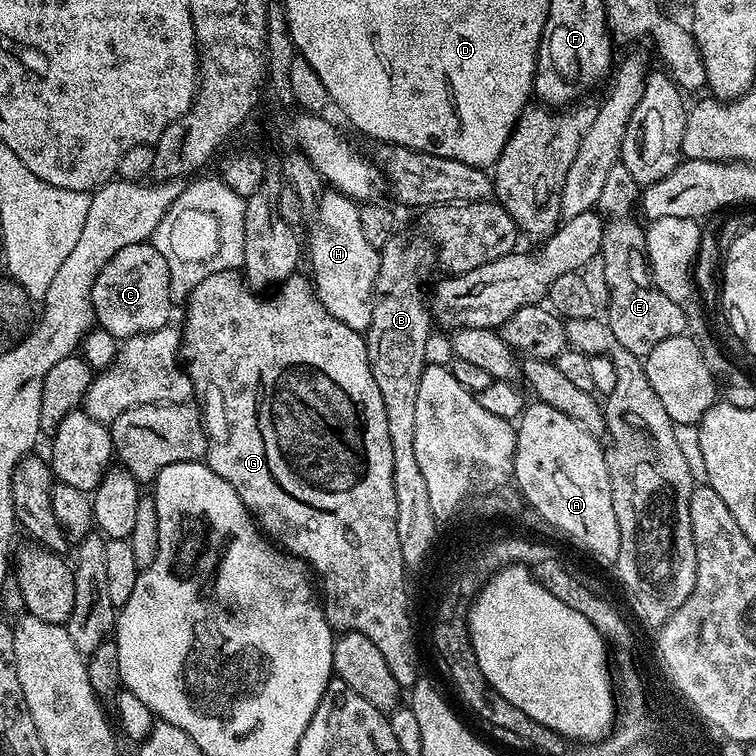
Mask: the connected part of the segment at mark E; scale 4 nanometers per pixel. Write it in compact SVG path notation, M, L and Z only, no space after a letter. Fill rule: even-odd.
M617 162L610 166L610 174L602 186L602 198L598 208L606 217L601 248L601 255L606 262L606 282L611 294L606 319L619 344L635 356L643 358L659 342L683 335L688 324L685 307L671 301L652 282L651 269L644 250L645 229L634 215L634 205L639 201L641 191L641 185L637 184L634 174L630 174L624 164Z

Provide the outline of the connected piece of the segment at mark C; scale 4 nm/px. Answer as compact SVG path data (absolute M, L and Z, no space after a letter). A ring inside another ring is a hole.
M150 242L131 244L106 266L102 266L102 274L98 274L98 282L94 282L92 291L96 324L123 342L150 330L169 327L174 301L170 294L170 270L166 266L166 258L158 254L158 250Z

